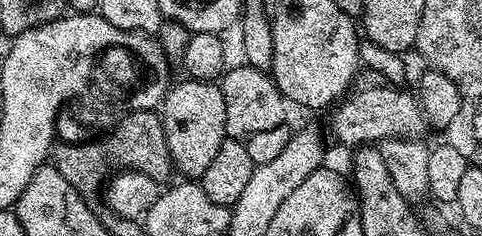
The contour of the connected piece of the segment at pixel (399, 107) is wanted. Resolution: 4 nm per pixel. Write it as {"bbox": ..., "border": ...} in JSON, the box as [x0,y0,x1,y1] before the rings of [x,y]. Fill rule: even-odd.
{"bbox":[330,87,428,147],"border":[[[385,87],[359,94],[350,93],[333,110],[335,113],[330,121],[330,129],[334,132],[335,139],[342,145],[357,147],[363,143],[378,143],[388,137],[421,138],[422,132],[427,132],[428,126],[422,117],[417,96],[413,92],[405,93],[406,91],[402,87]]]}

